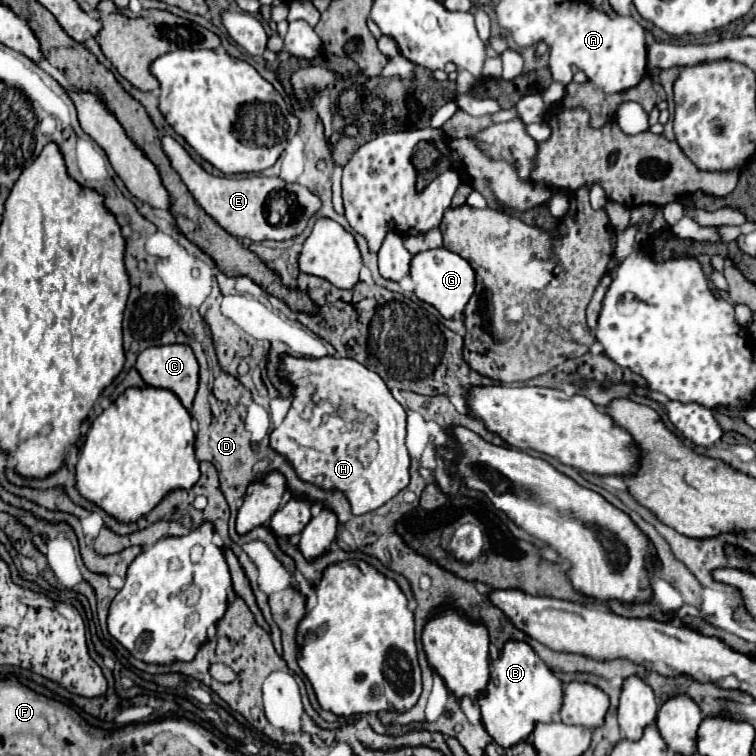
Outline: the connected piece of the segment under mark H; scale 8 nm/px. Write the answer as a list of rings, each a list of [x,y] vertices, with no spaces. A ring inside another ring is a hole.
[[[281,355],[277,375],[289,381],[293,403],[283,423],[269,433],[269,447],[293,465],[301,481],[325,491],[343,493],[353,515],[363,515],[385,505],[409,485],[411,459],[405,445],[407,415],[375,371],[355,359]],[[347,411],[351,411],[351,415],[347,415]],[[357,415],[371,415],[377,423],[377,447],[367,447],[367,437],[361,435],[359,429],[361,419],[355,419]]]

